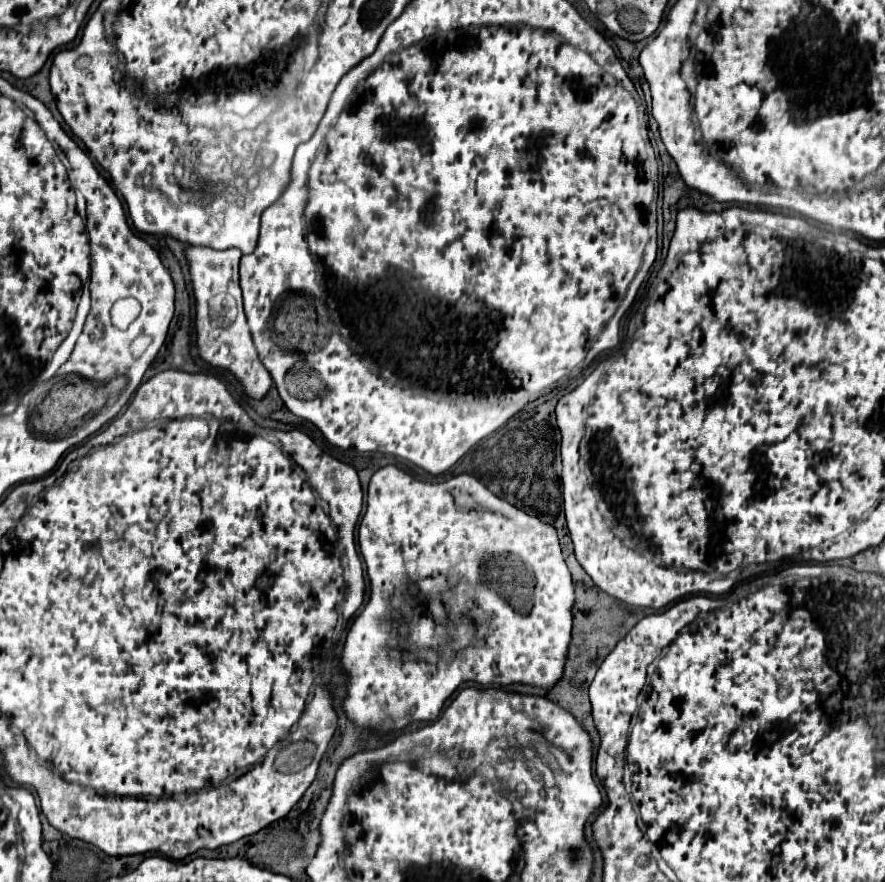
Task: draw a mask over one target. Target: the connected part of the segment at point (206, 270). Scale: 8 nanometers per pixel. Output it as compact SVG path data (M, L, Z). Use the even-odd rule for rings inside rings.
M187 246L185 260L189 264L191 286L195 296L195 332L197 350L203 362L215 368L229 370L237 382L243 386L247 398L263 400L273 386L273 380L265 366L259 362L257 350L251 340L247 318L243 312L241 288L239 288L239 260L241 252L237 248L213 250L203 246Z

